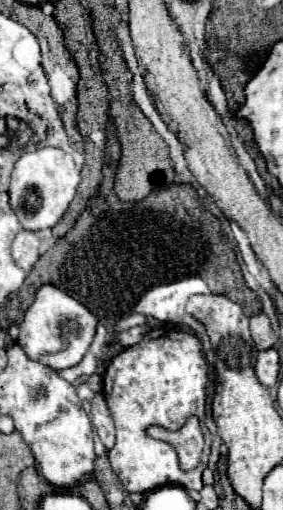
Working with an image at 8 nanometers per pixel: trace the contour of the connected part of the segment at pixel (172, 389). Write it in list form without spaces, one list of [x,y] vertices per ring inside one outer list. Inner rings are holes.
[[[149,330],[145,338],[123,350],[111,360],[103,376],[103,394],[111,410],[117,442],[109,450],[109,462],[127,492],[151,492],[159,486],[183,486],[187,490],[201,490],[201,472],[207,468],[211,434],[205,426],[205,388],[208,383],[208,364],[201,352],[201,342],[195,334],[183,330]],[[195,414],[201,420],[205,434],[205,450],[201,462],[191,472],[181,472],[173,446],[159,444],[145,434],[145,428],[159,424],[163,428],[179,430],[187,416]]]

